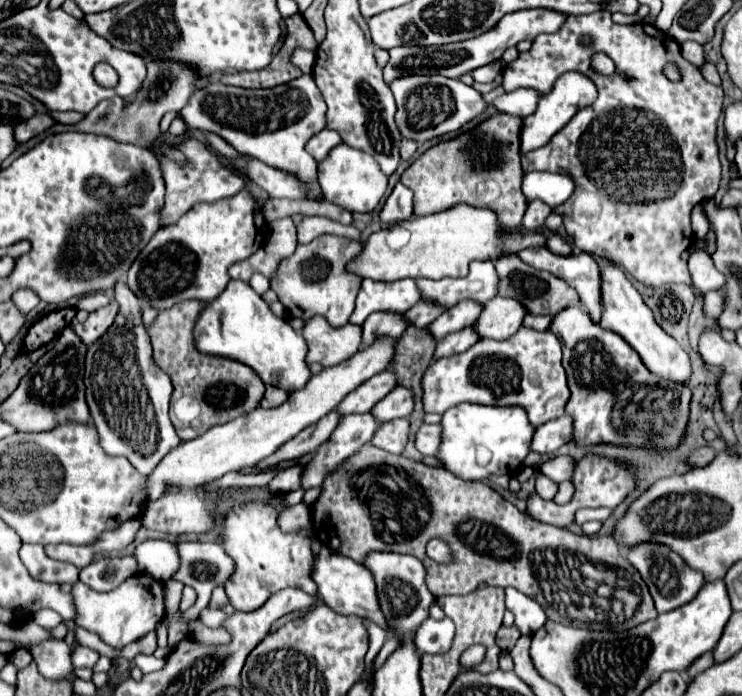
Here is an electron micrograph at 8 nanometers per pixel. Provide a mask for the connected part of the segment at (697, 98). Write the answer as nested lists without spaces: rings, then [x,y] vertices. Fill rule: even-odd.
[[[606,9],[580,17],[568,15],[564,25],[556,33],[536,37],[530,51],[520,53],[518,59],[506,65],[502,87],[506,93],[520,87],[530,87],[544,96],[566,71],[586,73],[598,89],[598,99],[590,107],[580,109],[572,117],[572,121],[552,137],[550,143],[522,155],[522,169],[526,173],[570,173],[570,177],[574,179],[574,193],[568,201],[560,205],[560,213],[566,233],[574,239],[574,245],[580,251],[614,261],[618,267],[622,265],[628,275],[650,287],[660,287],[668,283],[692,285],[688,265],[680,259],[680,255],[692,243],[690,211],[700,201],[712,199],[720,185],[722,167],[718,161],[716,121],[722,111],[724,89],[706,81],[700,69],[682,57],[680,45],[670,39],[668,33],[648,23],[616,25]],[[582,37],[590,37],[592,43],[582,45]],[[594,51],[604,51],[610,59],[614,59],[618,73],[604,77],[592,71],[590,57],[594,55]],[[668,61],[676,61],[680,65],[682,81],[674,83],[664,77],[662,67]]]

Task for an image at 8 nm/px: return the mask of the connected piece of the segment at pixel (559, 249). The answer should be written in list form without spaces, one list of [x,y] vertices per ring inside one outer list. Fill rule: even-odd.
[[[554,233],[554,235],[548,237],[548,249],[552,253],[556,253],[556,255],[570,255],[572,253],[572,247],[558,233]]]

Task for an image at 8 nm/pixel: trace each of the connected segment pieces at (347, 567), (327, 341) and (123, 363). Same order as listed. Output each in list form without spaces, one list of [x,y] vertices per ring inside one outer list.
[[[326,545],[322,547],[320,551],[320,557],[314,561],[314,571],[312,571],[312,579],[316,581],[318,585],[318,595],[320,599],[330,607],[334,609],[336,613],[340,615],[358,615],[362,617],[364,621],[372,621],[376,623],[378,627],[382,627],[386,633],[392,633],[390,625],[386,623],[386,617],[380,609],[380,603],[378,603],[378,593],[376,593],[376,581],[374,581],[374,575],[370,573],[368,567],[328,549]]]
[[[312,317],[302,329],[302,335],[310,347],[308,363],[332,367],[346,361],[360,349],[360,329],[362,327],[352,323],[346,323],[344,327],[332,327],[328,321]]]
[[[116,283],[114,297],[120,303],[118,317],[114,325],[90,345],[86,355],[86,403],[104,453],[128,457],[134,469],[146,475],[152,473],[170,449],[180,445],[180,437],[168,417],[172,383],[152,361],[152,345],[148,345],[138,297],[124,283]]]

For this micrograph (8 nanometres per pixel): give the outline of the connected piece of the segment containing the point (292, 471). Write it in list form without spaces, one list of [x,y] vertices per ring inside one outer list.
[[[290,467],[282,473],[278,473],[270,483],[268,483],[270,495],[284,495],[290,491],[300,489],[300,467]]]

